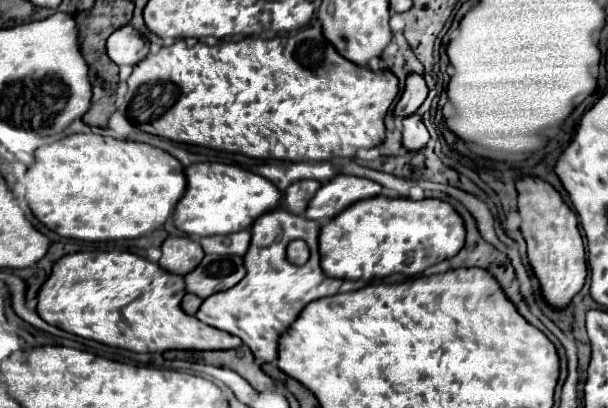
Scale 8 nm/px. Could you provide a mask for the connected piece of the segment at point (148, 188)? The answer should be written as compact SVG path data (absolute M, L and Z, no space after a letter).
M77 133L67 135L51 145L43 145L33 153L33 165L27 169L27 203L33 215L61 237L101 241L101 239L131 239L163 225L177 201L185 193L183 165L163 149L147 143L121 141L113 137Z

